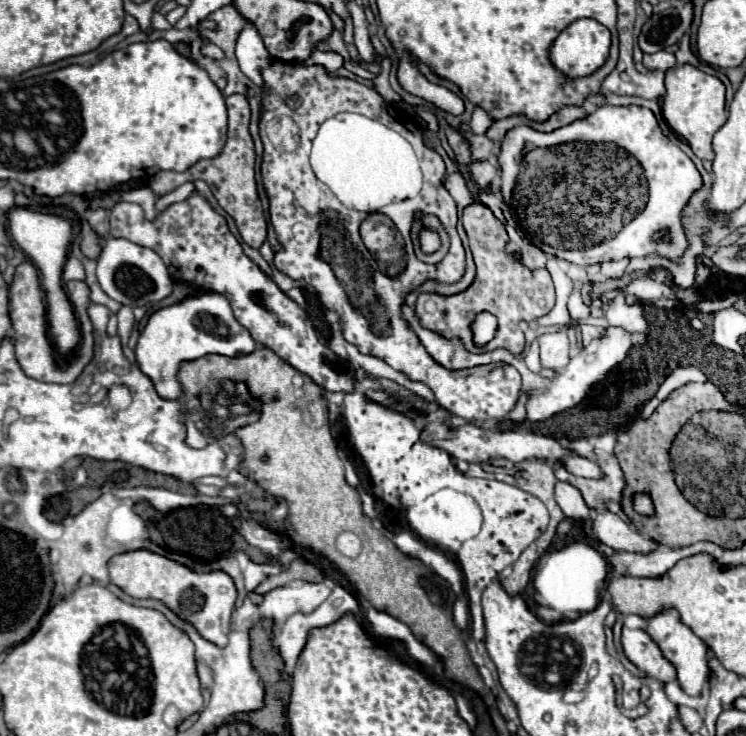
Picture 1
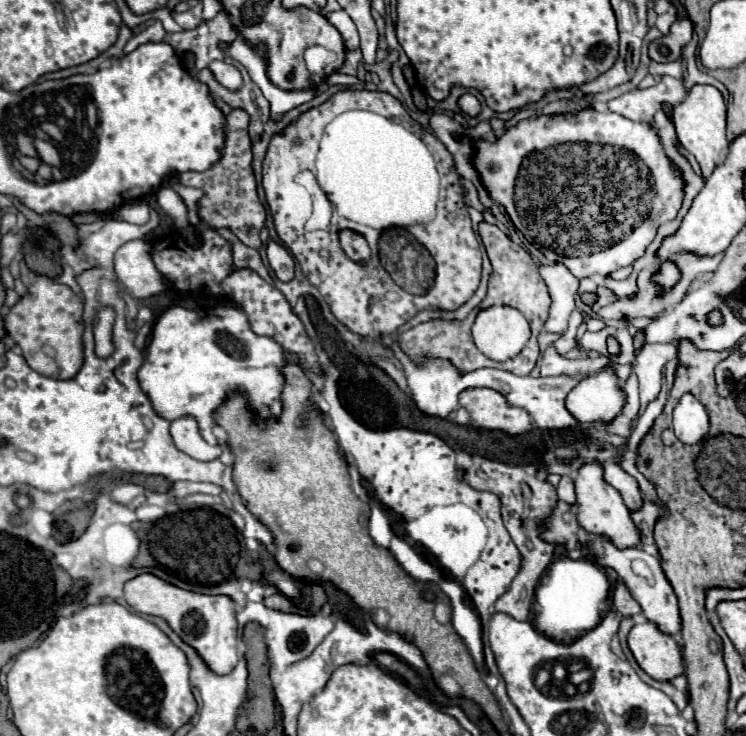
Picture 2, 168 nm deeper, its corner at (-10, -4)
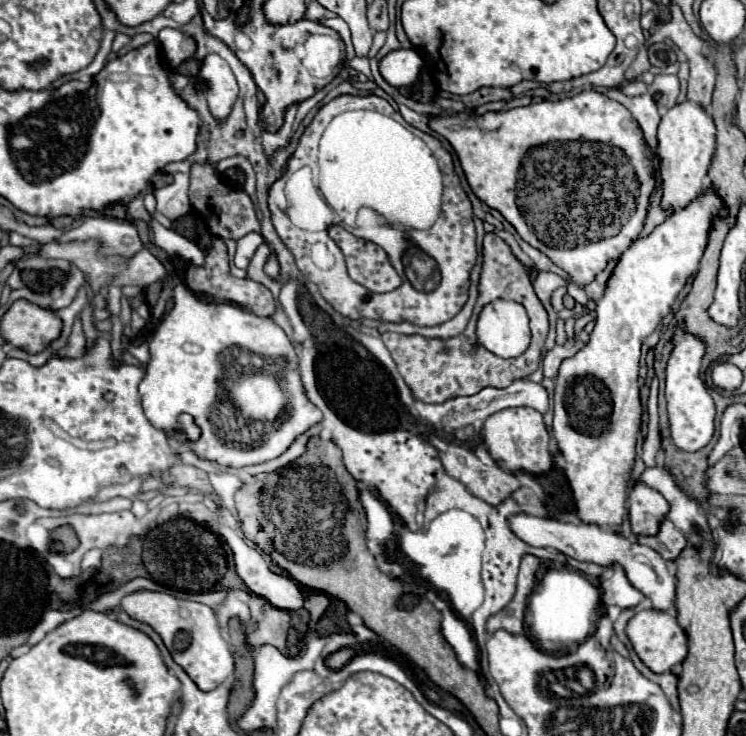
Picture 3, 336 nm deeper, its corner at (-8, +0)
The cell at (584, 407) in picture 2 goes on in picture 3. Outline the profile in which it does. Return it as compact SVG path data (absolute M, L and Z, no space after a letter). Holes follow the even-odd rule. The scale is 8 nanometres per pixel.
M706 188L694 198L686 208L674 210L674 214L662 222L650 236L640 238L630 244L622 254L614 278L608 280L604 296L598 300L596 326L590 334L590 342L576 356L566 358L554 380L554 424L552 436L564 456L564 472L570 482L576 514L584 524L598 524L618 528L626 514L628 482L626 472L634 464L636 456L636 436L640 430L640 386L638 386L638 366L640 366L640 344L654 332L660 320L670 312L676 296L684 288L686 280L698 270L702 252L706 250L706 236L714 228L714 216L728 216L718 200L714 188Z

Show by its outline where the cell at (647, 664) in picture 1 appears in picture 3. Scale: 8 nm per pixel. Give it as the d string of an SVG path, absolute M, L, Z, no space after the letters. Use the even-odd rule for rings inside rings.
M642 610L638 612L626 626L626 634L628 640L634 648L634 652L638 654L638 658L656 674L664 674L668 672L674 664L680 664L686 654L688 654L688 646L686 646L686 634L684 630L678 626L676 618L670 616L668 612L656 612L656 610Z

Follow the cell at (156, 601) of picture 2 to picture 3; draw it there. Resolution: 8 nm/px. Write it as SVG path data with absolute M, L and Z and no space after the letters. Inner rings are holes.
M138 590L122 598L122 610L132 618L150 624L164 640L172 658L188 672L200 690L212 690L234 674L234 656L230 644L220 634L220 624L214 610L200 602L176 598L166 592Z

